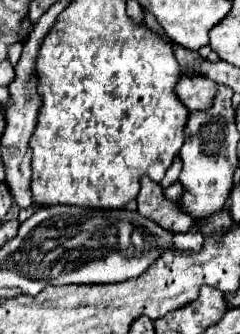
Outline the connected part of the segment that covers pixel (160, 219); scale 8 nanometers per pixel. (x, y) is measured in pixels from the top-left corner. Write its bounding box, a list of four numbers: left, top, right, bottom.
[137,178,193,232]

